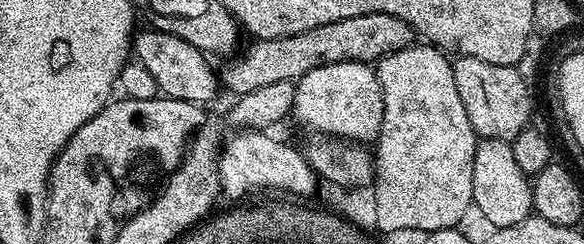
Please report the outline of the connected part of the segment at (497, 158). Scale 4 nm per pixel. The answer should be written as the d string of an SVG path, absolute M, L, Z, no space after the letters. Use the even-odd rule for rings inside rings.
M479 138L473 156L473 206L488 222L488 227L521 224L532 217L532 183L528 175L521 172L513 148L500 138Z

